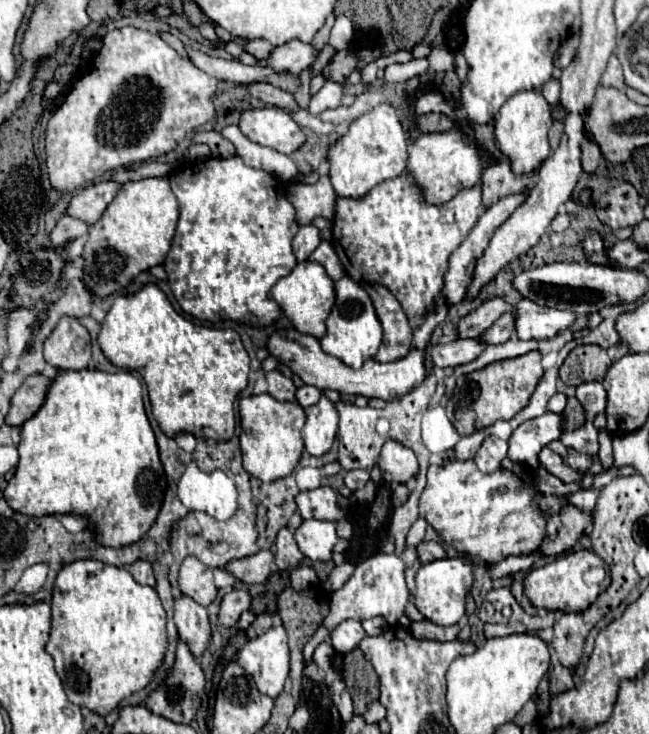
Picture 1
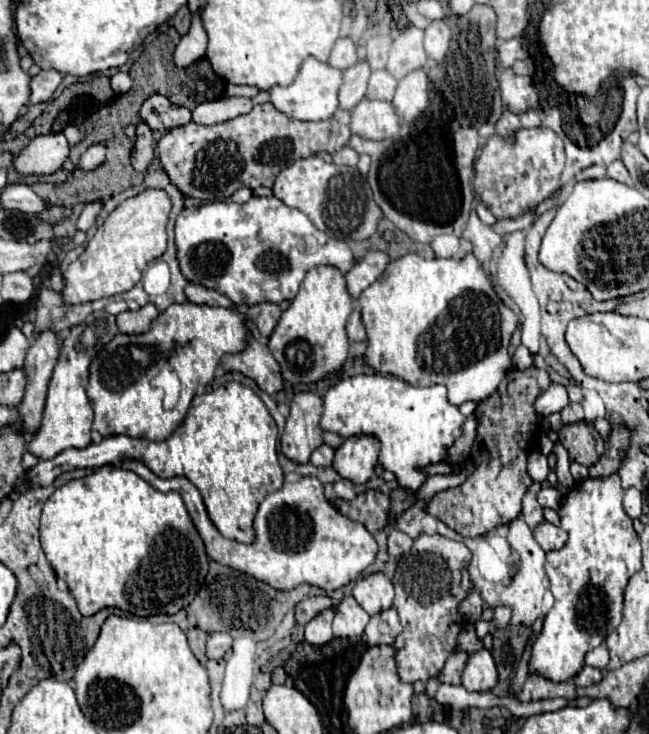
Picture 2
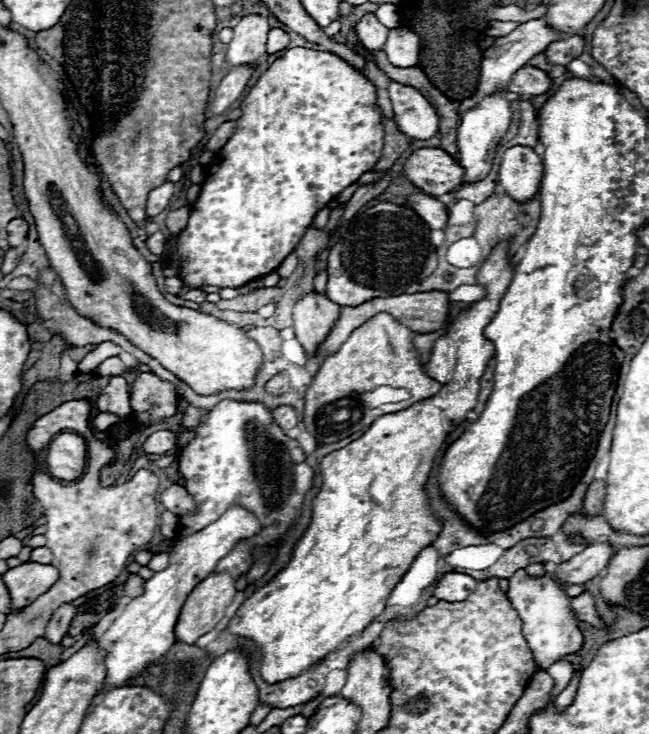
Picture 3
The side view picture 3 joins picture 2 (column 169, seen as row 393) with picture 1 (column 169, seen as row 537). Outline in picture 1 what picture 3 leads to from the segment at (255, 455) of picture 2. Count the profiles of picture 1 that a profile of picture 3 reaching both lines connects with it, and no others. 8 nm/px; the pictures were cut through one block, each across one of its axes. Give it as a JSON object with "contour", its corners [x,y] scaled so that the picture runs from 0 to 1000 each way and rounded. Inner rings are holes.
{"contour":[[[228,387],[206,403],[182,403],[157,439],[151,469],[182,501],[210,504],[231,537],[234,564],[262,597],[290,589],[302,597],[351,602],[361,594],[361,545],[382,526],[385,485],[361,450],[305,444],[265,420],[256,401]]]}

